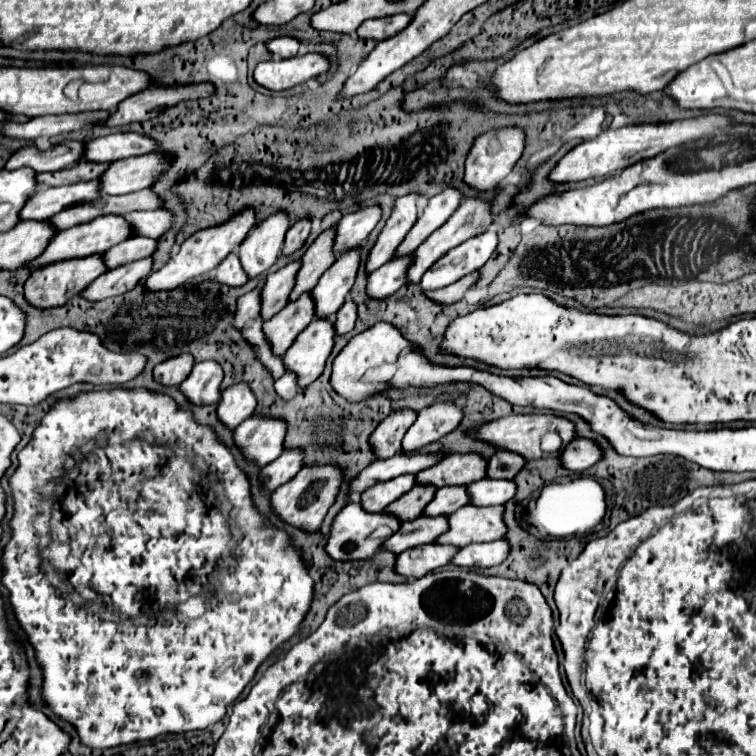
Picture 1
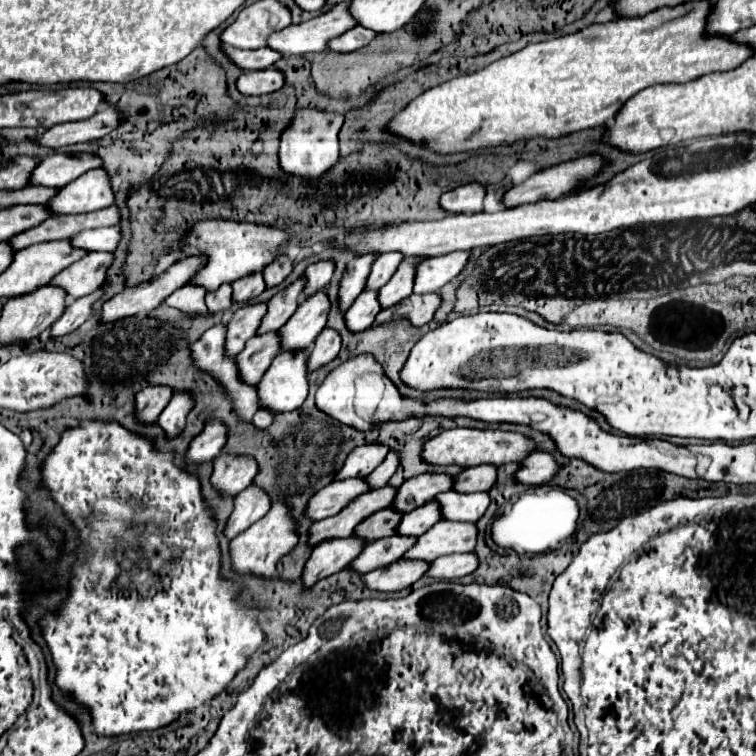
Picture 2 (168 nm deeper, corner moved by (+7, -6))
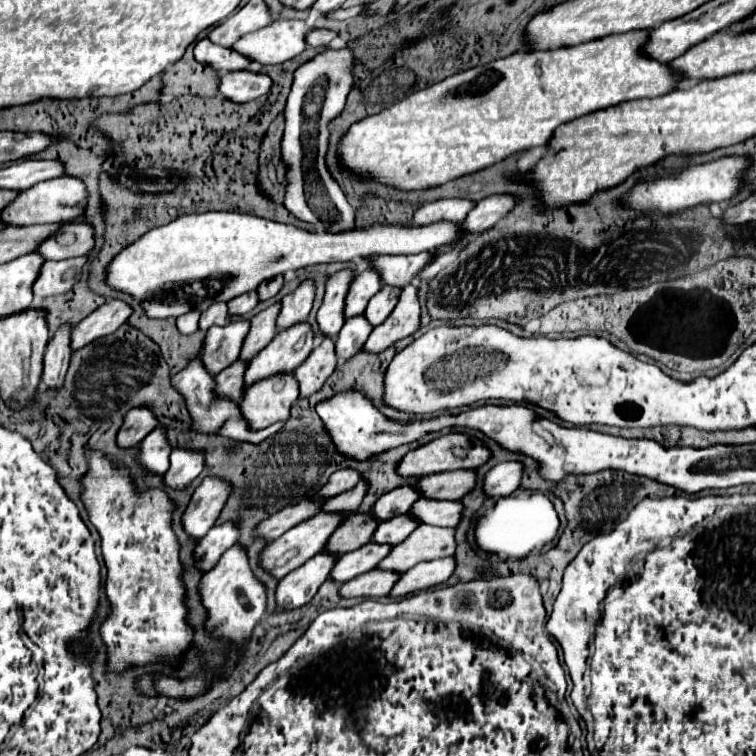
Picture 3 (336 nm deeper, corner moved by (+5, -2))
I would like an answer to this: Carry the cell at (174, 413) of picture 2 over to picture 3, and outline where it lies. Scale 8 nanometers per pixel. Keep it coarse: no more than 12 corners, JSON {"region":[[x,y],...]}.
{"region":[[159,426],[139,444],[135,456],[149,474],[169,466],[171,446]]}

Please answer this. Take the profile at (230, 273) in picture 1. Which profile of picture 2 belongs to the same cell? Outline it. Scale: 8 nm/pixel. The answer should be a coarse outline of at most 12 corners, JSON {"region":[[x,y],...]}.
{"region":[[231,284],[207,292],[209,312],[227,310],[233,304]]}

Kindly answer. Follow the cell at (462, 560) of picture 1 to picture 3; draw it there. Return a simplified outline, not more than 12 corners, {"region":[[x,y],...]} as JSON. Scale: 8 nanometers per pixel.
{"region":[[453,558],[421,562],[403,572],[389,596],[399,598],[443,584]]}

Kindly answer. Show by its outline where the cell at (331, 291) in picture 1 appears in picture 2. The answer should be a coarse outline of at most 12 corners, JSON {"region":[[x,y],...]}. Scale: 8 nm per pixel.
{"region":[[325,288],[305,298],[279,330],[283,348],[309,348],[325,328]]}

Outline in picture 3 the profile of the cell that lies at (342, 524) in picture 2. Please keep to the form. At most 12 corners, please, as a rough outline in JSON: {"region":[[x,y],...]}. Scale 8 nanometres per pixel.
{"region":[[315,514],[269,542],[259,566],[275,580],[325,548],[343,518]]}

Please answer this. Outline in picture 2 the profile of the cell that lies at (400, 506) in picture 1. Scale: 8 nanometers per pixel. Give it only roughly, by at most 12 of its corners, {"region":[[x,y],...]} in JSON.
{"region":[[393,506],[371,514],[357,536],[373,542],[397,534],[403,514]]}

